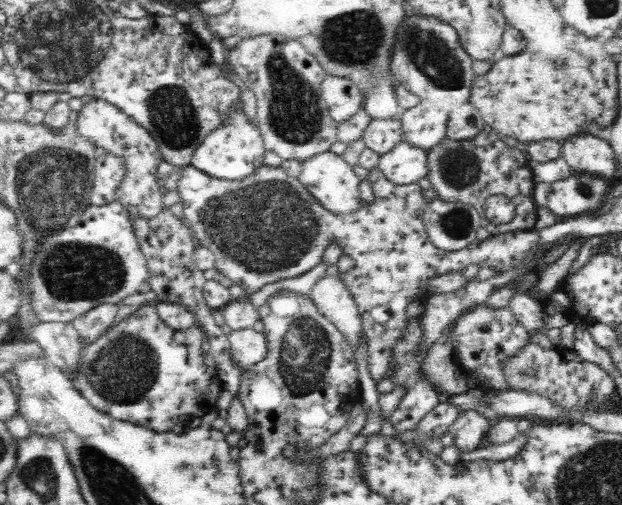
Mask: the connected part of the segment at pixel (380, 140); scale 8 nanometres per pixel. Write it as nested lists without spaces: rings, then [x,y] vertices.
[[[374,119],[363,132],[365,147],[371,148],[379,155],[386,154],[401,142],[401,130],[398,120]]]

